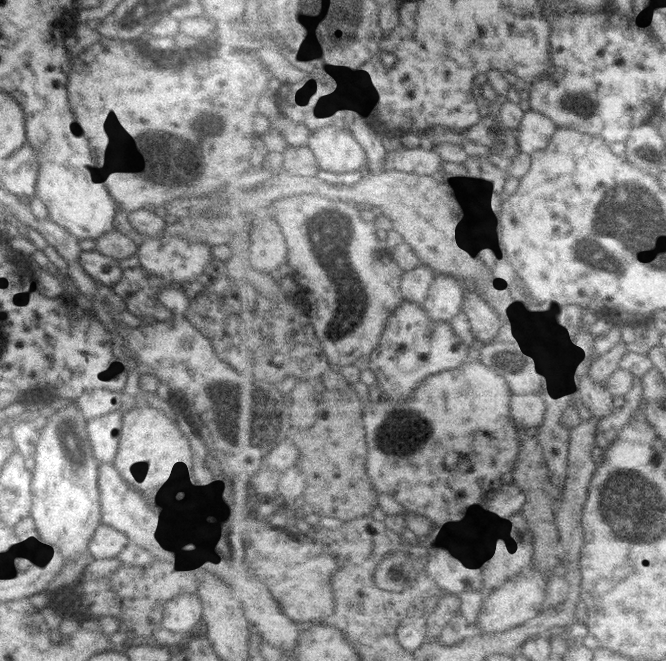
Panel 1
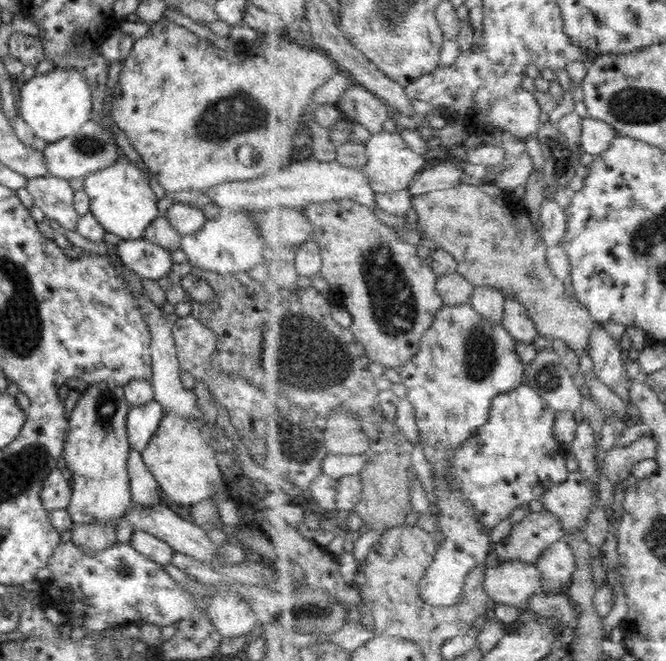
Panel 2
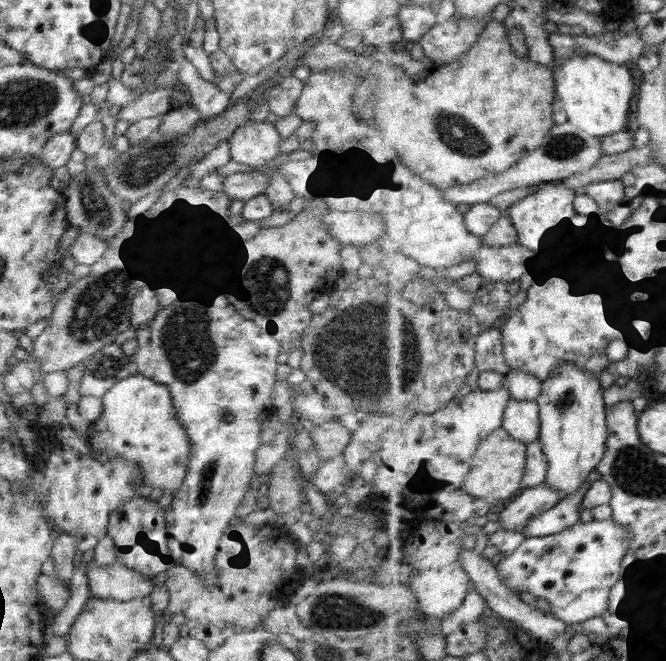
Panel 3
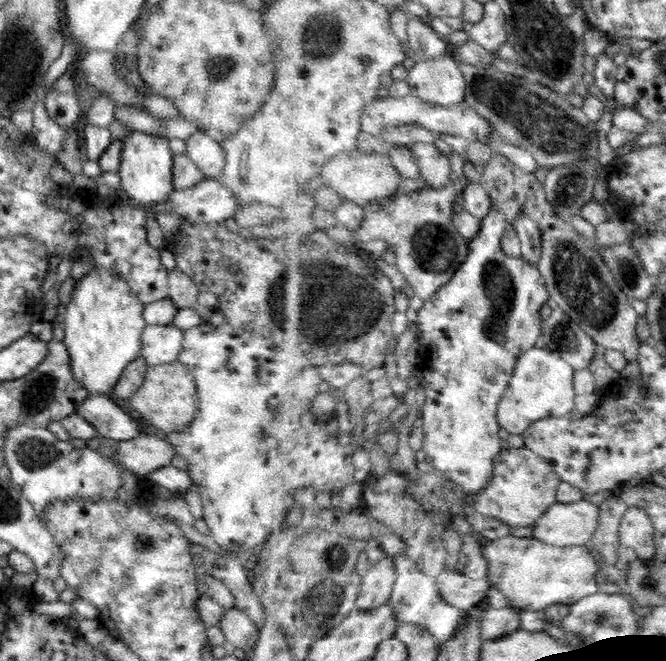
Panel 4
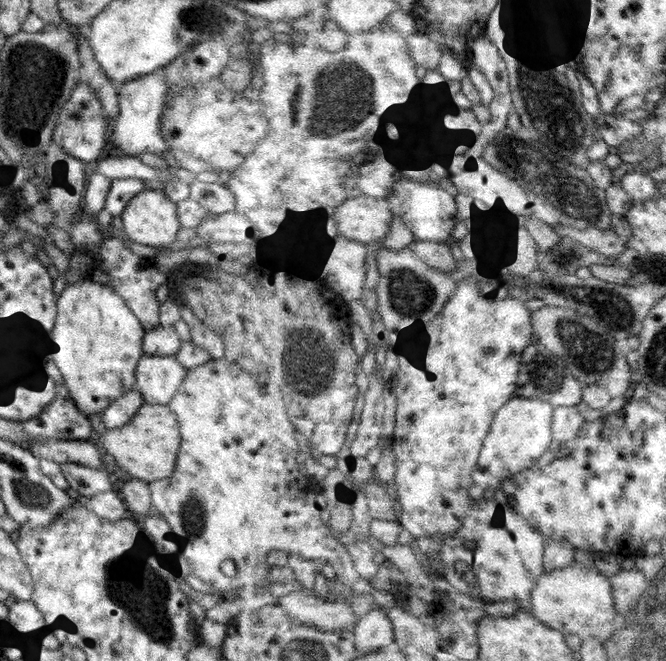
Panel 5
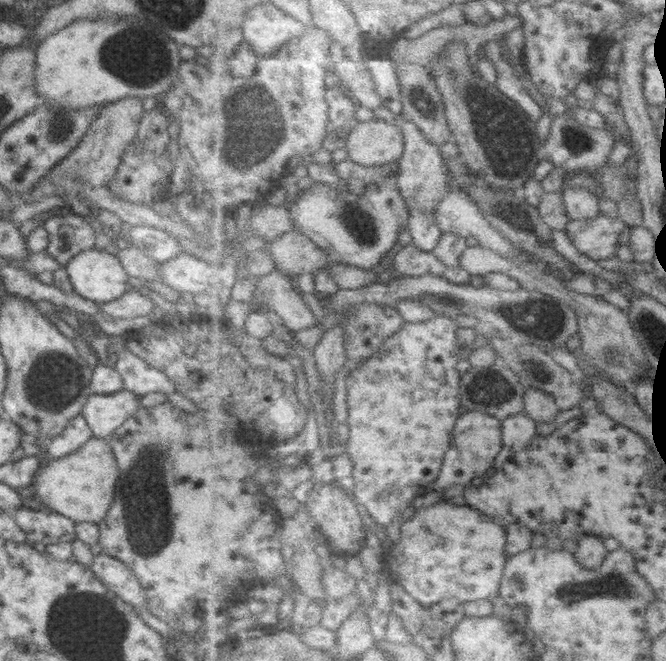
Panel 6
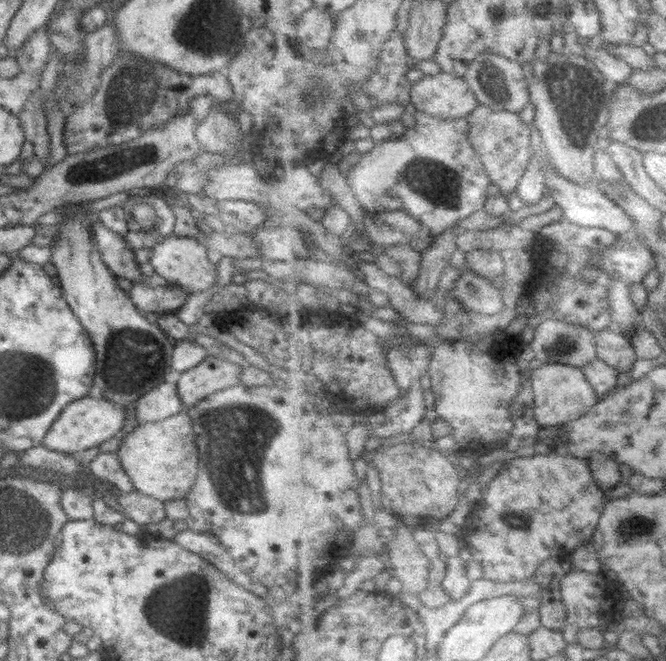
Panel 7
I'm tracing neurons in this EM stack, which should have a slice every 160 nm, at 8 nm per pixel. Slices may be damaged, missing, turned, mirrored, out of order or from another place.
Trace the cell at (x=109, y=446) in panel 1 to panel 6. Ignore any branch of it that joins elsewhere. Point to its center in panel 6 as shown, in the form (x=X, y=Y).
(x=104, y=414)

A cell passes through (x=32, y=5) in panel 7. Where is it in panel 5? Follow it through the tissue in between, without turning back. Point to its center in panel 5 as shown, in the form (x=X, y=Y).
(x=13, y=8)

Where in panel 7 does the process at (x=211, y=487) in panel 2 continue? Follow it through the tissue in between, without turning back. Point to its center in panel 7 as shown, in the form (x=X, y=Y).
(x=159, y=457)

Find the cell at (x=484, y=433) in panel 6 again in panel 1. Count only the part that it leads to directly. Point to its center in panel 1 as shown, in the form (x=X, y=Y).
(x=439, y=454)

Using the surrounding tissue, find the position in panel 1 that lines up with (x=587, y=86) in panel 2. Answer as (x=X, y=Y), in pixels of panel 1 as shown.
(x=529, y=78)

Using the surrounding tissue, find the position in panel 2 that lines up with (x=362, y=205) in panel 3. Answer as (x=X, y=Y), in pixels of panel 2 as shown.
(x=302, y=207)

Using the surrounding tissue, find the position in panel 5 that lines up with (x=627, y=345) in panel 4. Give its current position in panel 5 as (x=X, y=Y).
(x=612, y=384)

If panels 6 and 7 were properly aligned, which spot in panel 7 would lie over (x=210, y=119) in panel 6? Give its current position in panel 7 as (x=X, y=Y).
(x=275, y=90)

